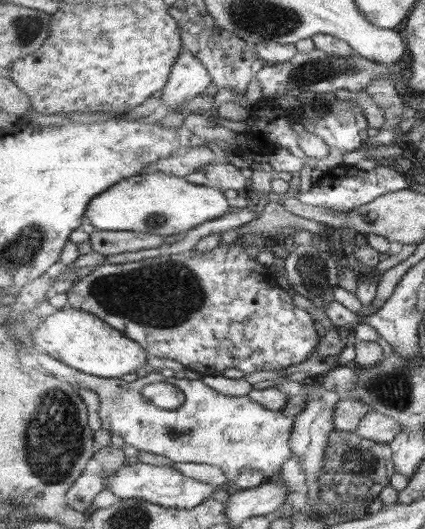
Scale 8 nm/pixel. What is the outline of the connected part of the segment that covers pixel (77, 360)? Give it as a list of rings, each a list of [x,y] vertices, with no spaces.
[[[65,306],[33,328],[30,343],[59,361],[89,375],[102,378],[117,378],[135,373],[151,357],[137,340],[129,339],[124,332],[97,317],[93,312]]]

